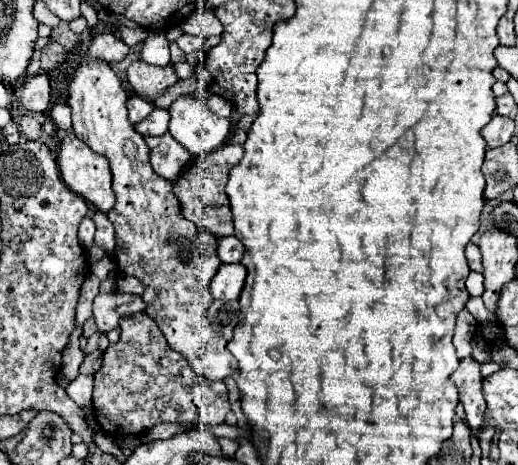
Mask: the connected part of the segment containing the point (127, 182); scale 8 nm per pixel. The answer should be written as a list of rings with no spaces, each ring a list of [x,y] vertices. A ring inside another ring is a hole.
[[[82,56],[68,80],[68,94],[76,136],[110,160],[116,204],[108,212],[108,218],[116,228],[114,258],[118,270],[144,282],[142,300],[146,302],[146,312],[160,326],[170,348],[178,350],[188,364],[208,380],[232,376],[236,360],[226,350],[226,340],[210,328],[206,314],[212,304],[210,280],[220,266],[216,254],[220,238],[198,230],[194,222],[186,220],[172,192],[172,182],[152,170],[148,146],[128,122],[128,96],[120,86],[120,78],[106,62]],[[192,246],[200,248],[204,258],[194,258]]]

